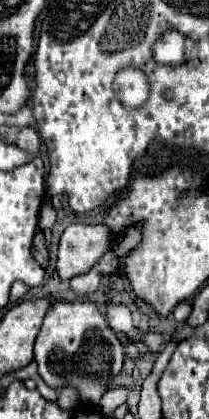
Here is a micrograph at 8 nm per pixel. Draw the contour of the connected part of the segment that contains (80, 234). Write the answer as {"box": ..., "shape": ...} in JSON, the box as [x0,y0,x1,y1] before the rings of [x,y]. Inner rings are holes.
{"box":[57,224,115,280],"shape":[[[71,224],[65,228],[59,242],[57,272],[61,280],[71,280],[87,272],[115,244],[115,236],[103,226]]]}

